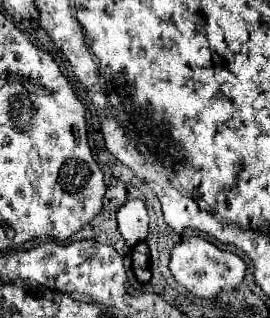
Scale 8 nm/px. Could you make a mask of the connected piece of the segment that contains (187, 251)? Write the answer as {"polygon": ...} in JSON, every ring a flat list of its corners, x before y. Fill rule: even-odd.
{"polygon":[[189,237,173,247,169,269,177,279,177,283,187,287,193,295,209,299,209,297,215,297,219,291,235,289,243,281,247,265,241,257,237,257,231,251,223,251,201,237]]}

